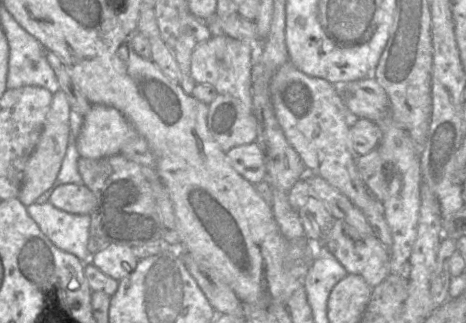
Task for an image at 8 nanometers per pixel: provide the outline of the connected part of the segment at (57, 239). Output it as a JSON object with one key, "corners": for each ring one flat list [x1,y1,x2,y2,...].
{"corners":[[33,203,26,207,29,216,36,222,42,233,60,250,76,256,81,262,90,262,87,249,91,215,74,215,61,211,50,203]]}

